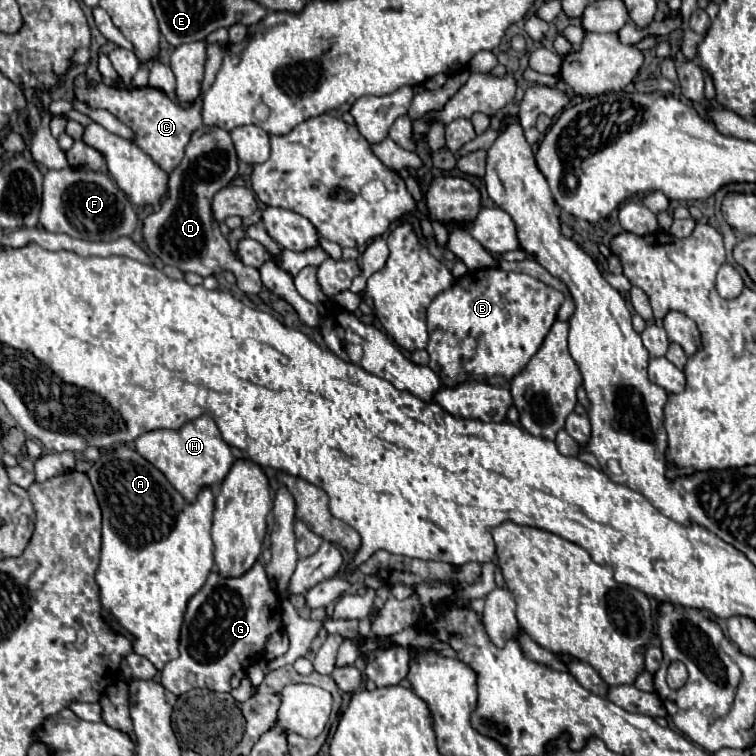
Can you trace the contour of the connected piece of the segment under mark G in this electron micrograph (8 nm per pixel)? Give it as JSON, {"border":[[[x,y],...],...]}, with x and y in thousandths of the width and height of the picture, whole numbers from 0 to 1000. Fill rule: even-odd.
{"border":[[[343,741],[313,765],[279,754],[266,783],[250,791],[237,844],[239,868],[216,884],[213,905],[231,921],[255,910],[306,915],[306,894],[337,878],[353,844],[366,833],[372,833],[372,791],[361,783]]]}

